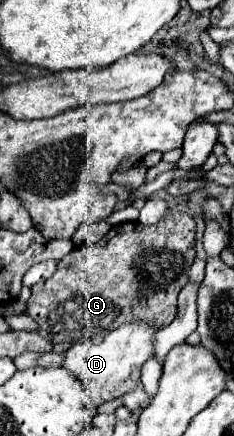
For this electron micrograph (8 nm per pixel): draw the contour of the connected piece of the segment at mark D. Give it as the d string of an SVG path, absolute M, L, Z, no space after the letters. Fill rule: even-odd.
M135 321L135 323L125 323L117 329L113 329L101 343L89 343L81 341L73 345L65 353L63 367L75 373L87 393L89 399L93 401L95 407L99 407L105 401L111 401L115 397L123 397L125 393L137 389L141 385L139 381L139 371L147 359L153 357L153 337L159 333L159 325L145 325L145 321Z

